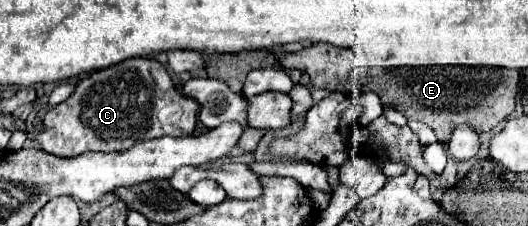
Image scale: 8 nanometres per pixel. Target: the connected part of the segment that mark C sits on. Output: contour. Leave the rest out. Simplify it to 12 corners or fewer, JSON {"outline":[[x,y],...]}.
{"outline":[[153,59],[81,79],[43,119],[55,157],[191,135],[199,103]]}

